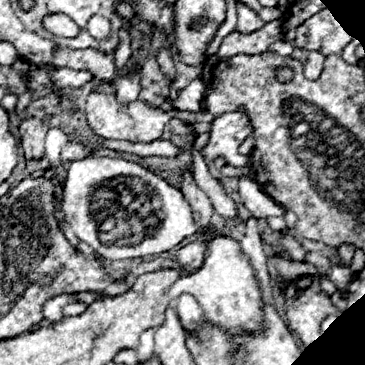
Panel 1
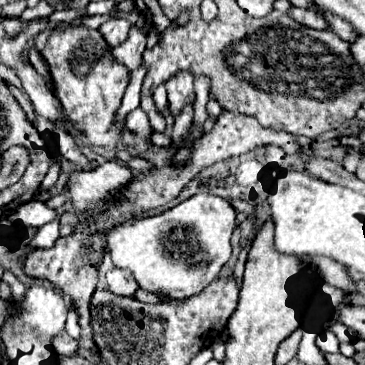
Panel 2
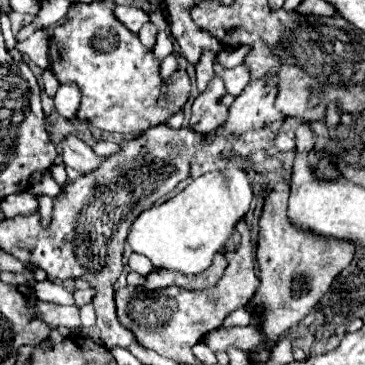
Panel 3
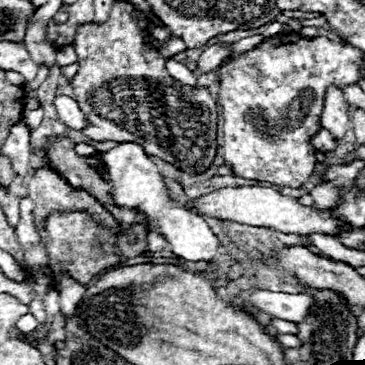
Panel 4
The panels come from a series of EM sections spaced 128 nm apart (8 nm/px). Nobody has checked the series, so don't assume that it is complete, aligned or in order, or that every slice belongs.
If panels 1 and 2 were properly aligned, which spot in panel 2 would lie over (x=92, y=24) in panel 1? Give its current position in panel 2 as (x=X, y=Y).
(x=18, y=155)

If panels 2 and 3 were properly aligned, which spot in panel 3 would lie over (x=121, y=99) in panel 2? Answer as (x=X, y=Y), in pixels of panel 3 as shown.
(x=135, y=76)

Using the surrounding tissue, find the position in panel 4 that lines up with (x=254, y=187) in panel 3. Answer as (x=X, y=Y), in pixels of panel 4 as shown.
(x=187, y=254)

